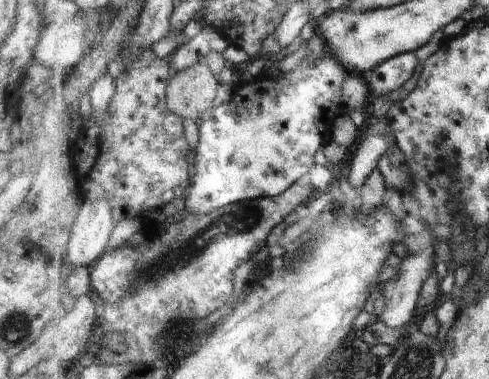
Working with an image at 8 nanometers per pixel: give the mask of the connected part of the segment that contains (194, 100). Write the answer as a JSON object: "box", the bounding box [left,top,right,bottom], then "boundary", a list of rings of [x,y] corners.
{"box":[169,60,220,120],"boundary":[[[205,60],[177,71],[169,82],[170,108],[183,119],[200,120],[214,106],[218,86],[220,82]]]}

